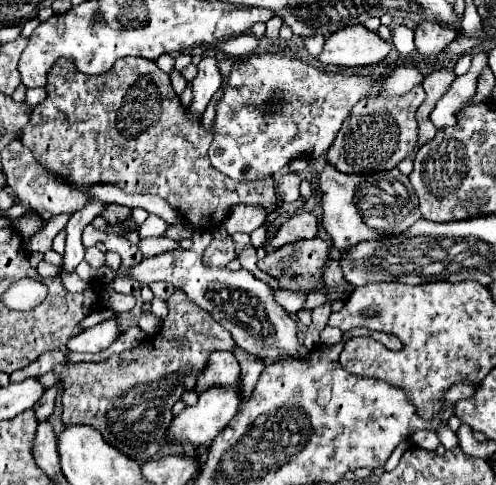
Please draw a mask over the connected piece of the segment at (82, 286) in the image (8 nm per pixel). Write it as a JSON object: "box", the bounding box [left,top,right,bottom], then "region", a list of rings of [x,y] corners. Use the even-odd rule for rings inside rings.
{"box":[61,271,91,293],"region":[[[61,271],[61,279],[63,279],[65,289],[67,289],[67,291],[71,291],[71,293],[81,293],[81,291],[87,291],[87,287],[91,287],[91,283],[85,283],[85,281],[83,281],[83,279],[79,279],[75,273],[65,275],[65,273]]]}

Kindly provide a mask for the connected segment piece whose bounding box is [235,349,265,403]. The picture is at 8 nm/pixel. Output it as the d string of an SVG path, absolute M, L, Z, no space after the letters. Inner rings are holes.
M239 349L235 353L237 361L241 363L241 381L243 381L243 389L241 389L241 403L249 401L251 399L251 393L253 393L253 387L261 375L261 371L265 369L265 363L261 363L261 359L251 359L247 355L247 351Z

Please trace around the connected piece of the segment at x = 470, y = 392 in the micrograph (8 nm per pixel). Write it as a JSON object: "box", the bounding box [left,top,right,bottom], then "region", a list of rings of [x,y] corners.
{"box":[449,383,477,403],"region":[[[455,383],[449,389],[449,403],[457,403],[461,399],[471,399],[475,395],[475,391],[477,391],[475,383]]]}

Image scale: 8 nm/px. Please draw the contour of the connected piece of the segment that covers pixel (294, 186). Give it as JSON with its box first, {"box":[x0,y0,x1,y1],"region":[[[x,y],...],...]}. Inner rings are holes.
{"box":[277,173,299,203],"region":[[[287,173],[281,177],[281,181],[277,183],[277,193],[285,203],[297,201],[299,199],[299,175],[297,173]]]}

